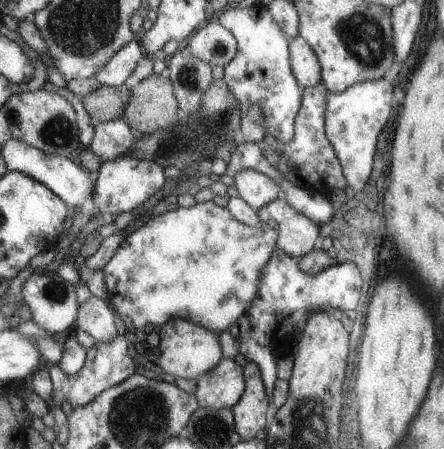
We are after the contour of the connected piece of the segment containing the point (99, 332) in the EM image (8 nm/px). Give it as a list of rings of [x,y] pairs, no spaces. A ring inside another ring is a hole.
[[[96,295],[81,305],[77,328],[92,335],[97,342],[114,342],[120,336],[114,310]]]

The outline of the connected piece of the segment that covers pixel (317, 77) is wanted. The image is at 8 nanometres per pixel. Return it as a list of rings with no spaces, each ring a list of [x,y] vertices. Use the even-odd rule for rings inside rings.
[[[298,35],[291,39],[290,44],[291,68],[296,80],[302,88],[314,88],[322,80],[322,65],[311,44]]]

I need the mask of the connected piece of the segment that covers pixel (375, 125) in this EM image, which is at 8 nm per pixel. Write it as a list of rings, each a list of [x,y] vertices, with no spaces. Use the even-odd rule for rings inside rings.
[[[386,78],[354,83],[340,93],[328,92],[327,137],[334,145],[336,156],[343,165],[347,186],[352,186],[356,192],[362,190],[370,178],[378,136],[392,114],[392,96],[394,86]]]

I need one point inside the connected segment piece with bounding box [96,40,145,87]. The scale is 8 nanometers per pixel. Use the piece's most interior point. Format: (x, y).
(118, 72)

